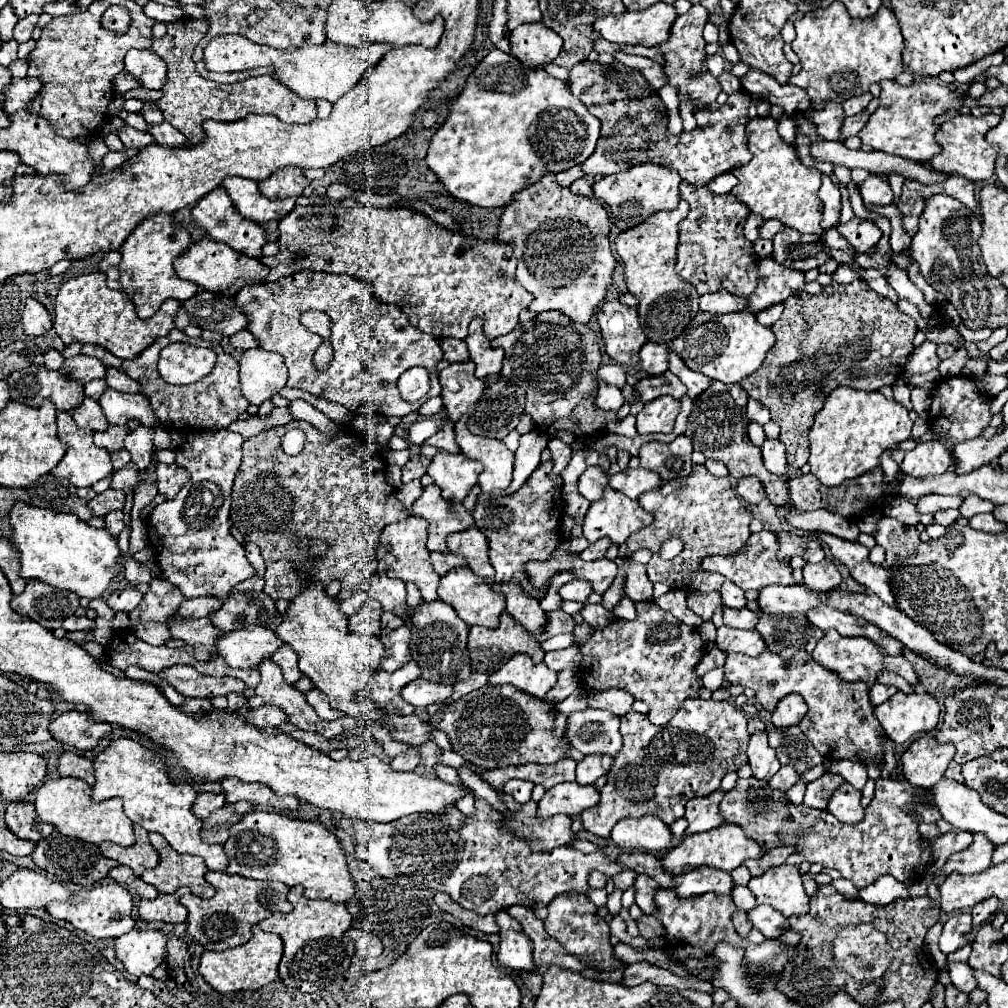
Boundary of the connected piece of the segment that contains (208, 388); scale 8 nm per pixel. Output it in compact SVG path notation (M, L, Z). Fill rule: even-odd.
M172 329L166 337L162 339L156 339L148 349L144 349L138 357L130 359L130 361L124 361L124 373L130 375L132 379L136 379L142 389L144 389L144 395L150 399L150 405L152 405L152 411L158 419L158 423L170 431L178 431L182 433L184 437L188 435L194 435L194 433L200 433L204 429L226 429L232 421L238 419L240 413L244 413L248 409L248 401L242 397L240 393L240 381L238 381L238 361L224 353L222 347L218 343L212 343L212 341L204 341L204 339L190 339L186 337L182 331L178 329ZM170 343L190 343L190 345L196 345L196 347L212 347L214 353L218 355L216 359L216 365L212 369L210 375L206 375L204 379L200 379L198 383L190 383L190 385L170 385L166 383L160 375L158 375L158 369L156 369L156 363L158 363L158 353L170 345Z

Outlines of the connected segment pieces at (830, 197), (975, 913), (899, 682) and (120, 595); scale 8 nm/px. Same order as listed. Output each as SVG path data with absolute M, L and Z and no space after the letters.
M822 175L822 187L820 187L820 199L824 205L824 215L822 215L822 227L834 227L838 225L838 213L840 213L840 191L834 187L830 177Z
M990 897L990 899L986 899L986 901L978 903L978 905L974 905L972 907L972 923L978 927L978 925L986 923L988 919L992 919L994 913L998 911L998 905L1000 905L1000 901L994 899L994 897Z
M880 671L880 673L878 673L878 683L894 685L894 687L898 687L902 693L912 693L912 691L914 691L914 687L912 687L910 683L906 683L906 679L902 679L902 677L898 677L898 675L890 673L890 671Z
M130 583L126 587L126 591L114 591L110 597L108 597L108 605L114 609L114 611L132 611L134 607L138 607L138 603L142 601L142 593L138 591L138 587L134 583Z

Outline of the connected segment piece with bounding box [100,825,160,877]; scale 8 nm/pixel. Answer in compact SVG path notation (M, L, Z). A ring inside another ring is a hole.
M134 825L134 835L136 835L136 843L132 847L122 847L110 841L104 841L100 845L102 855L106 855L108 859L118 861L120 865L128 865L136 877L140 877L146 869L152 869L158 865L158 853L156 849L150 845L148 841L148 831L140 825Z

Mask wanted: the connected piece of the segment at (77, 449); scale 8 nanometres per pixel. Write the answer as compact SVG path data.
M60 411L58 417L56 417L56 423L58 423L58 439L62 443L68 445L68 451L64 455L64 459L52 469L52 473L56 477L64 477L68 479L72 485L76 487L92 487L96 481L104 479L104 477L110 477L114 473L114 467L110 463L110 453L108 451L102 451L102 447L96 447L94 441L92 441L92 431L90 429L80 429L72 415L66 413L66 411Z

